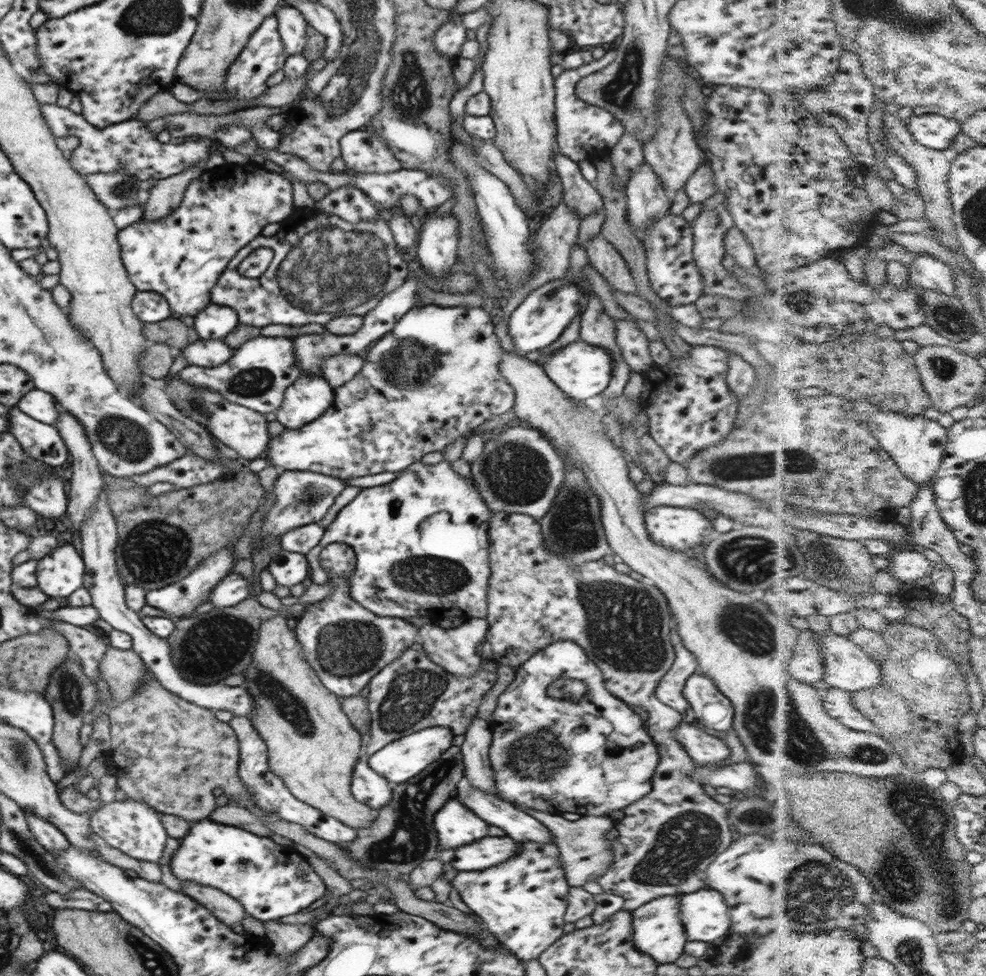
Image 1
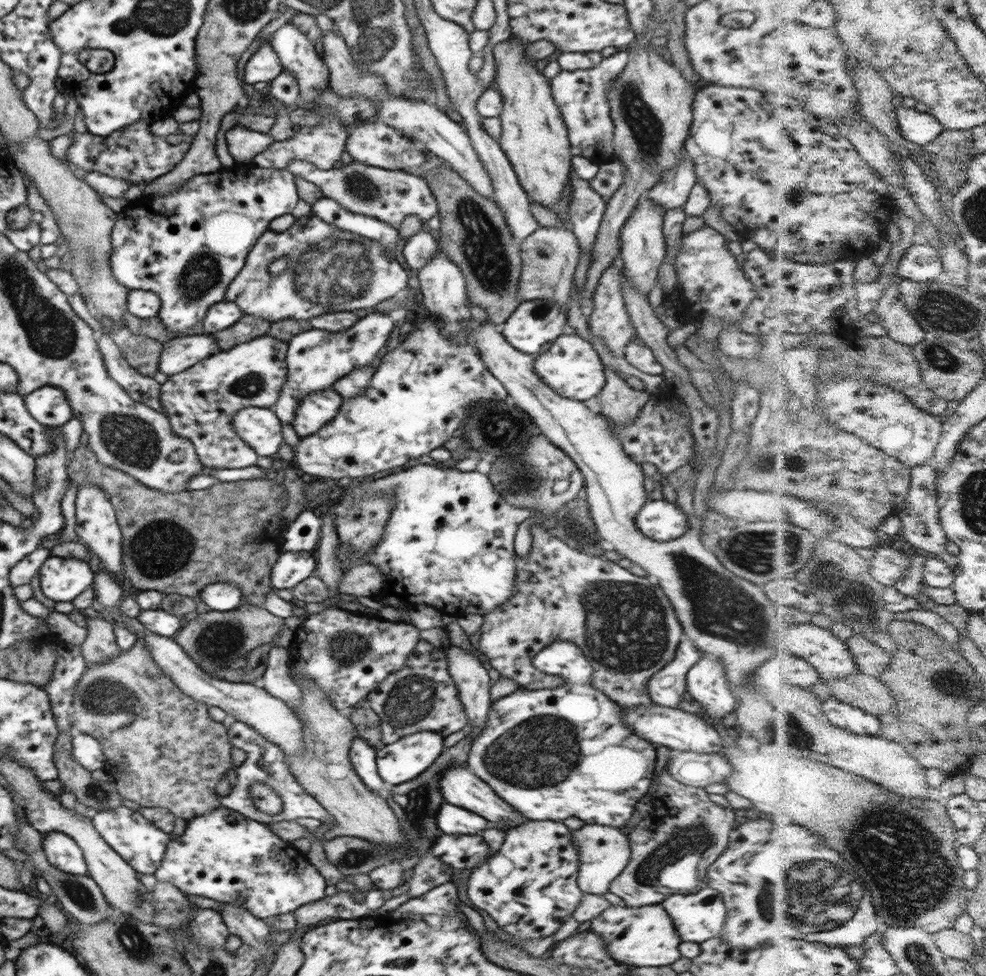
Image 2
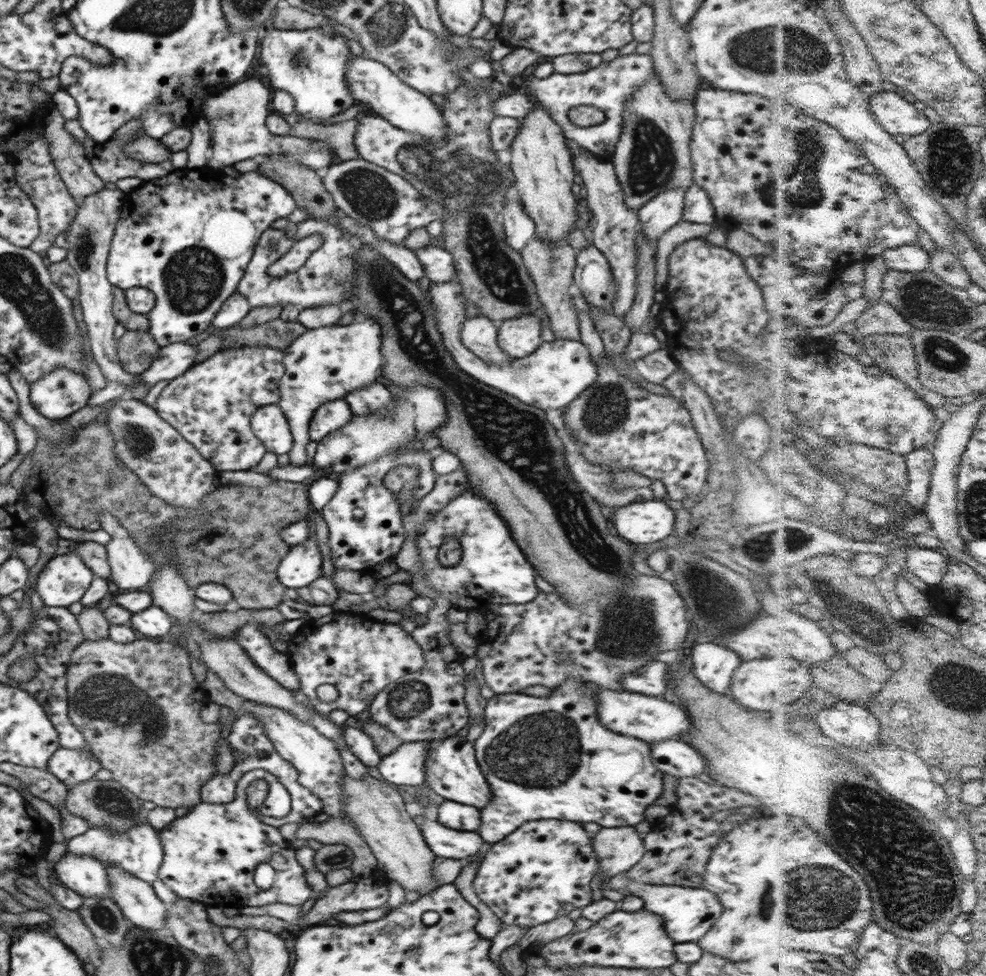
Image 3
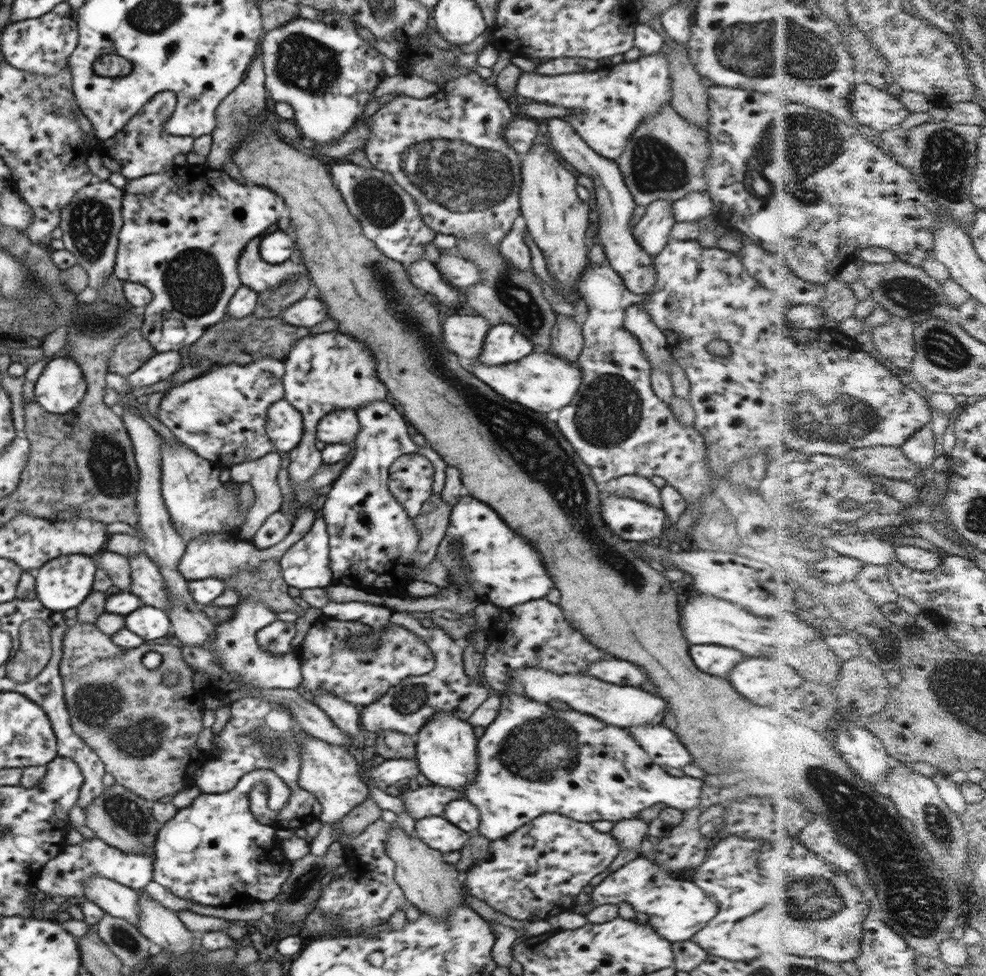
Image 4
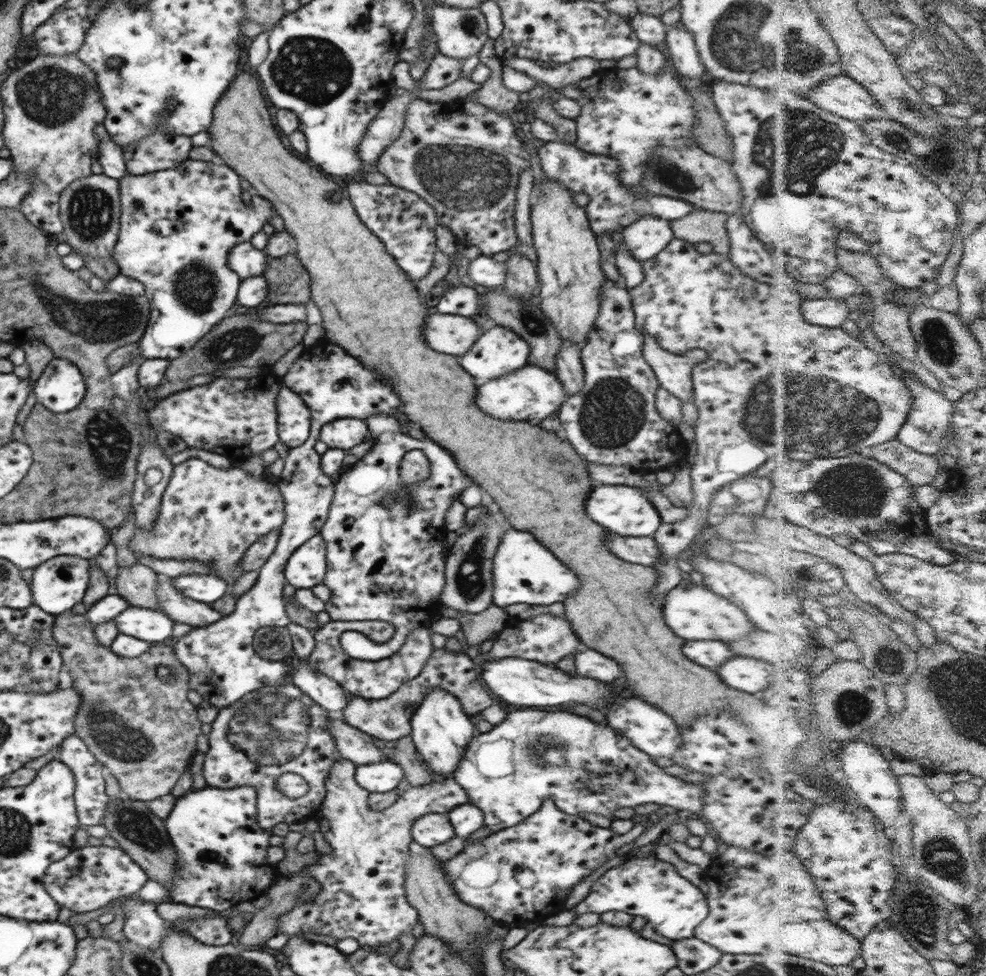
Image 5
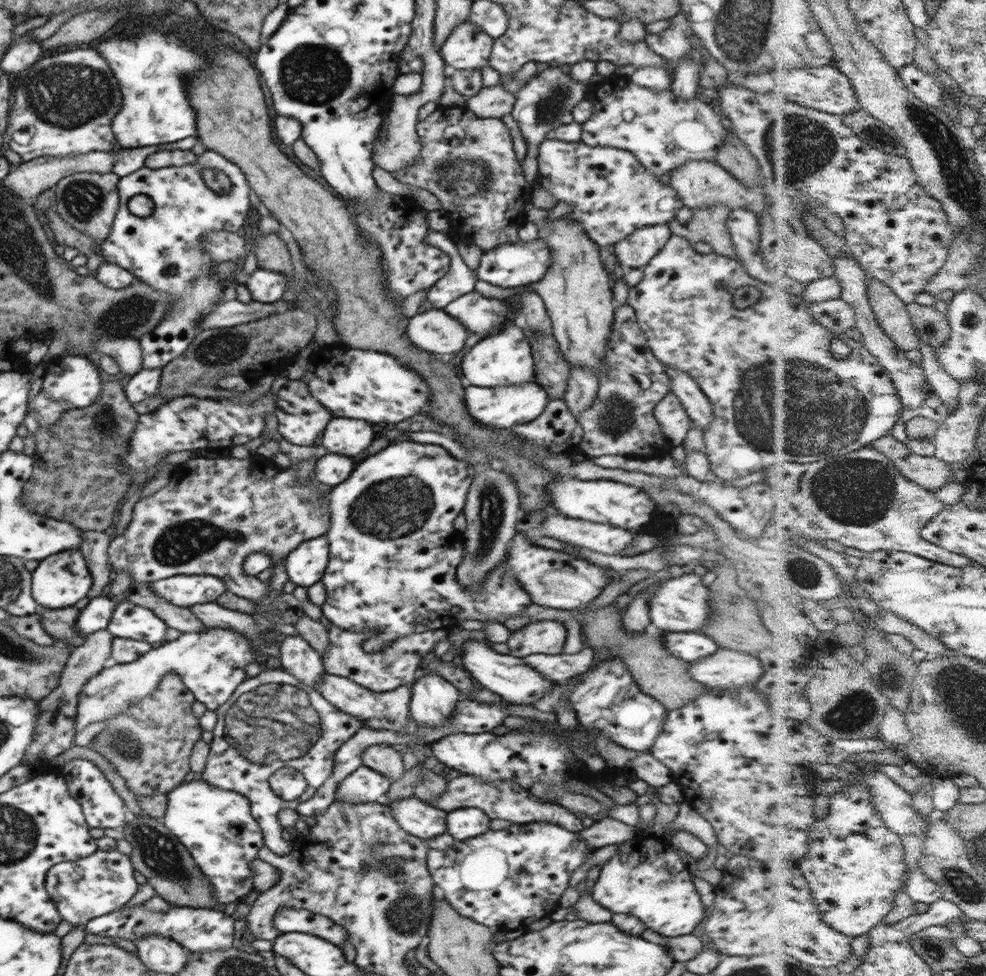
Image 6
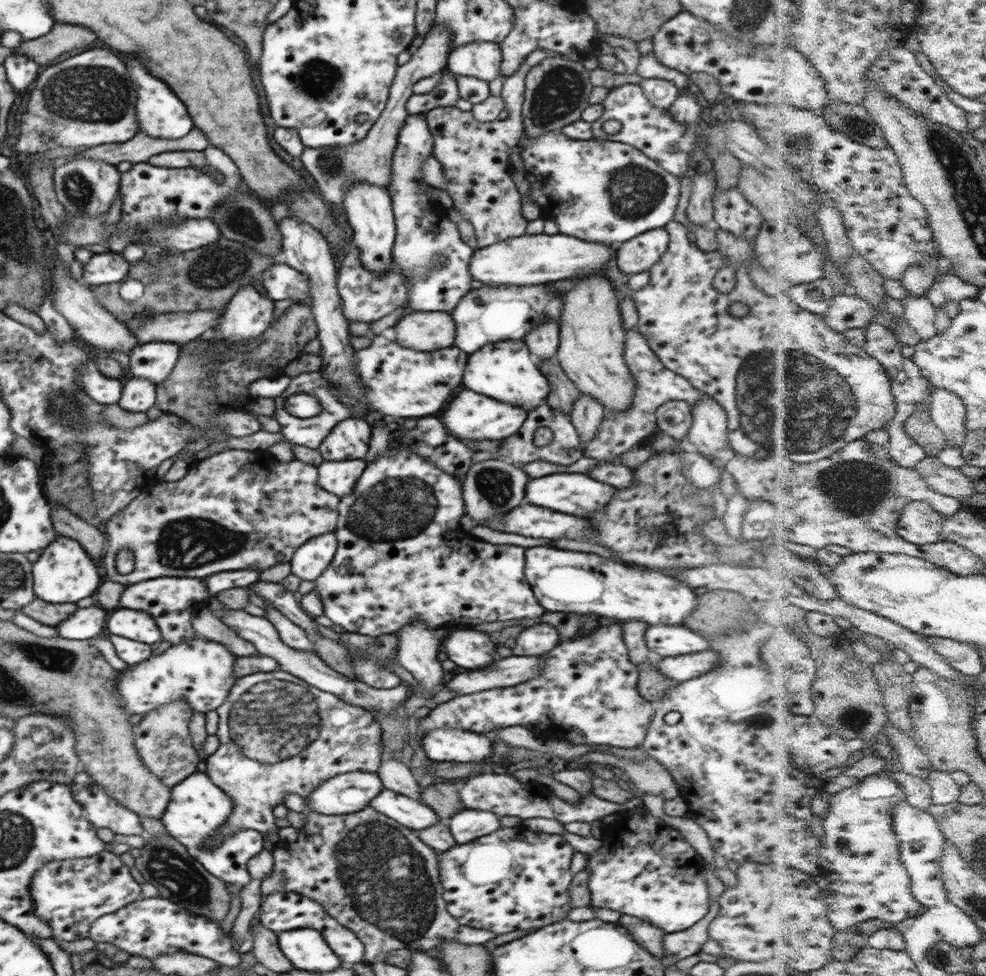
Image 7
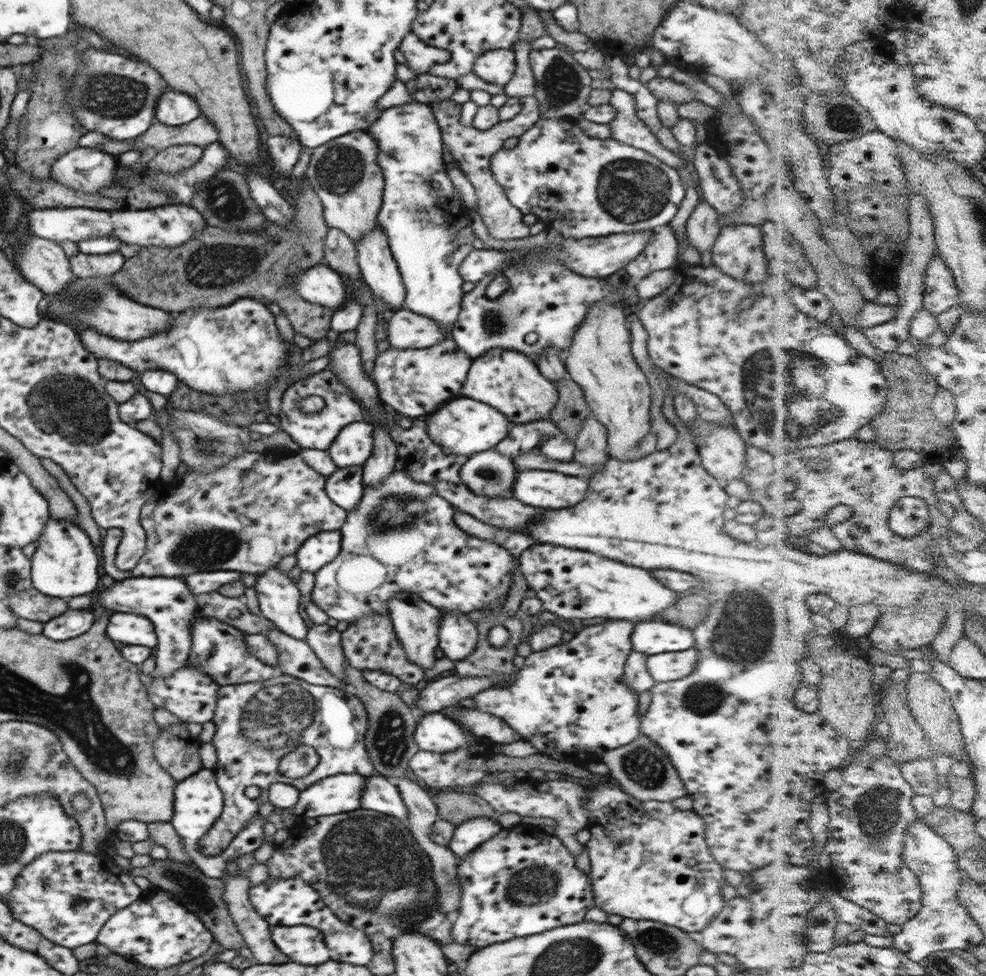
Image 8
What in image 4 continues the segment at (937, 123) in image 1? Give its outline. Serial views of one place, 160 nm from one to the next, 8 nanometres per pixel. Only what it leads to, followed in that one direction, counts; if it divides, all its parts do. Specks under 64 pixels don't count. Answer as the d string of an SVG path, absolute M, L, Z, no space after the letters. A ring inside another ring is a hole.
M860 81L851 94L851 101L857 119L881 133L904 124L913 113L899 96Z

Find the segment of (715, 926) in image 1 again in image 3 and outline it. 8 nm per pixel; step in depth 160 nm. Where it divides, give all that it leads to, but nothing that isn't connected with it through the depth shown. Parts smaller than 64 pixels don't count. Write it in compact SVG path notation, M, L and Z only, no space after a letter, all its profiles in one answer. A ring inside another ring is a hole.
M621 872L602 883L602 887L607 889L642 898L644 909L664 916L666 932L674 942L698 942L714 926L714 922L722 914L723 906L714 893L705 888L682 888L682 886L634 882L627 877L627 872Z

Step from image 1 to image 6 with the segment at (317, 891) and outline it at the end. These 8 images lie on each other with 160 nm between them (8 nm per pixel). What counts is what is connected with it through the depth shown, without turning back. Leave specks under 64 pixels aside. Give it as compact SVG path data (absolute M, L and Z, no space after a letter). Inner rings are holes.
M200 777L188 783L182 783L167 795L167 809L162 817L165 827L187 848L200 867L203 875L212 885L213 896L225 906L240 901L255 889L254 871L250 863L257 859L259 850L265 845L262 829L252 816L250 800L238 792L221 790L206 783Z

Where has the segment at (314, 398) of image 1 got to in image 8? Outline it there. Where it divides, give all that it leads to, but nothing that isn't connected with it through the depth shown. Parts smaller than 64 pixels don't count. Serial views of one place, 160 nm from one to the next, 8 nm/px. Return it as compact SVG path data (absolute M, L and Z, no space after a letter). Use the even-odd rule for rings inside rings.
M367 420L347 424L334 437L328 455L338 468L363 466L374 452L373 424Z

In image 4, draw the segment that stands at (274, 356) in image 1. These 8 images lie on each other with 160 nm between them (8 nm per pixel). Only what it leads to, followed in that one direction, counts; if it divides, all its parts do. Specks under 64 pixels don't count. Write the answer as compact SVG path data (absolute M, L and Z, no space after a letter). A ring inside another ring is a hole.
M268 356L247 365L214 364L205 374L186 379L181 385L168 389L160 401L157 419L170 429L181 444L224 468L262 458L274 451L272 442L266 434L266 415L271 404L284 398L284 373L283 361Z

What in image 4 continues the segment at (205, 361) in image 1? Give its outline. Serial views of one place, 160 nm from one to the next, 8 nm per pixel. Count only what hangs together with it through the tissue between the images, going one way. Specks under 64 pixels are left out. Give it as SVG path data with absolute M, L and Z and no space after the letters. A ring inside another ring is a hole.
M180 351L155 353L138 370L127 376L132 390L168 380L182 362Z

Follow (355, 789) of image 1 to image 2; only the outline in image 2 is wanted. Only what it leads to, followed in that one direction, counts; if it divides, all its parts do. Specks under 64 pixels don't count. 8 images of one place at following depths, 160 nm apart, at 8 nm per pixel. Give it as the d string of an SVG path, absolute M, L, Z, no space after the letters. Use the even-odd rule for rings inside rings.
M357 737L353 740L351 749L349 750L349 759L351 760L353 769L362 779L362 783L376 794L380 795L384 782L377 771L377 751L363 738Z

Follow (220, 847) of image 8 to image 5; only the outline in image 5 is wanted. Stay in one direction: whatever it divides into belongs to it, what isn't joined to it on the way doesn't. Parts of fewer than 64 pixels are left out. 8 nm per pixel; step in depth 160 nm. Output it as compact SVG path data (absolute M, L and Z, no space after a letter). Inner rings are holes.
M286 684L274 685L274 688L263 687L220 709L216 720L211 724L211 732L208 734L209 750L202 769L202 776L208 787L256 788L257 821L263 829L270 832L280 822L290 825L316 816L326 796L325 784L330 767L334 760L341 757L328 729L328 722L335 716L319 704L313 703L306 707L298 698L290 699L290 696L286 696L286 688L279 688L284 686Z

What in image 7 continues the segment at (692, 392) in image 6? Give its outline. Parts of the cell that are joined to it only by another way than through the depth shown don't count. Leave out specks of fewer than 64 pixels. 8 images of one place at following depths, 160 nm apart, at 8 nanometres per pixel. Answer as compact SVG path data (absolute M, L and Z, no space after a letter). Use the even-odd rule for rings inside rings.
M704 395L691 407L692 424L688 438L697 453L706 458L717 458L719 462L728 460L733 454L727 448L727 414L712 397Z

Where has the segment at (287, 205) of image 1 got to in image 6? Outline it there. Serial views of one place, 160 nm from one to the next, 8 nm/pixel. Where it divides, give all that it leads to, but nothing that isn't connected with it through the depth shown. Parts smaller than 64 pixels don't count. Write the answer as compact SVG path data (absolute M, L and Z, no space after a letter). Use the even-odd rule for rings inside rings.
M206 150L201 155L197 155L196 164L186 164L186 166L168 166L168 168L150 169L139 166L139 169L128 176L120 177L118 182L119 204L116 217L112 223L112 229L108 238L100 243L103 261L117 264L120 268L133 274L136 280L146 283L150 288L161 294L172 296L172 304L164 316L150 333L139 338L142 349L143 368L163 368L171 360L178 358L196 338L199 333L201 321L214 311L220 303L224 303L225 282L221 276L211 269L213 258L208 252L202 250L202 237L214 231L228 231L237 233L244 230L246 215L250 211L250 187L247 184L242 169L230 163L221 154L212 150ZM217 171L226 174L232 184L228 195L219 195L210 190L202 179L202 173ZM144 194L150 196L153 210L150 216L140 218L130 214L128 202L132 196Z

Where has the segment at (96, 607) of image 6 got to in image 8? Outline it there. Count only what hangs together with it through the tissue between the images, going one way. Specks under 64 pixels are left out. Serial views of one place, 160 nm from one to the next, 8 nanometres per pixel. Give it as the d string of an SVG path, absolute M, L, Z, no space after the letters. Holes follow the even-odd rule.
M70 608L64 614L43 623L41 633L52 640L65 641L88 632L94 623L94 616L90 612Z

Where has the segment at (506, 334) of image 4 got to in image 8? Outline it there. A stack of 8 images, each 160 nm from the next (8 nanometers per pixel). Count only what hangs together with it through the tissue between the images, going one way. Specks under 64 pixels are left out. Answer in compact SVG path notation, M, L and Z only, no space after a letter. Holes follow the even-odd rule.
M493 348L471 362L462 396L479 400L498 408L512 424L522 424L546 418L558 402L559 392L529 356L515 350Z

